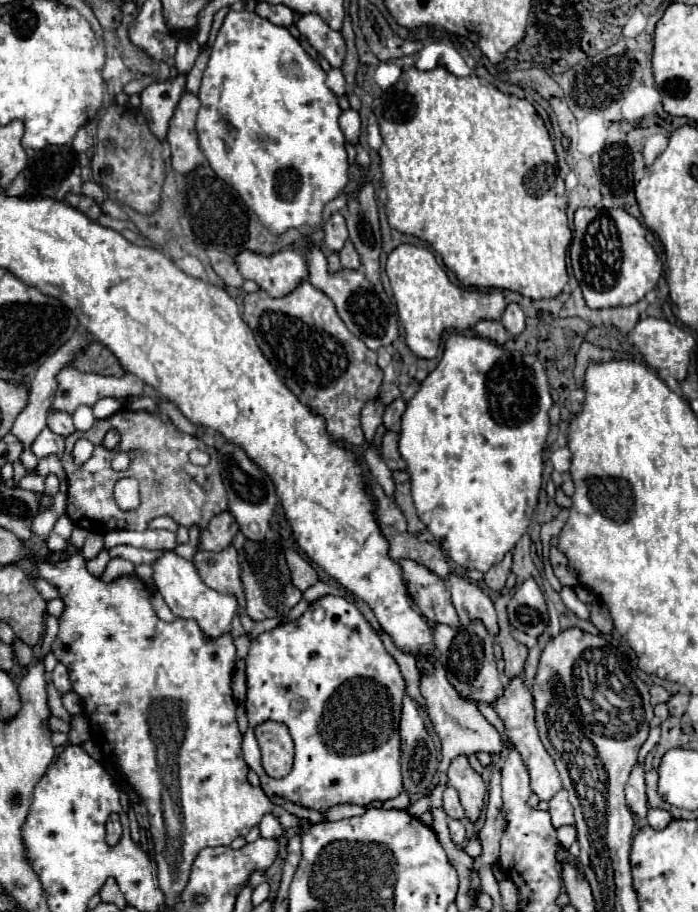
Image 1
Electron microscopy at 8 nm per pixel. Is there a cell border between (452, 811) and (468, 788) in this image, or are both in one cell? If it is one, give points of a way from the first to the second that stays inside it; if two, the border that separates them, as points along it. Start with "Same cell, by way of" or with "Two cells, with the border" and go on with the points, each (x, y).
Two cells, with the border (448, 786), (454, 787), (458, 791), (459, 799), (465, 812), (464, 821)

